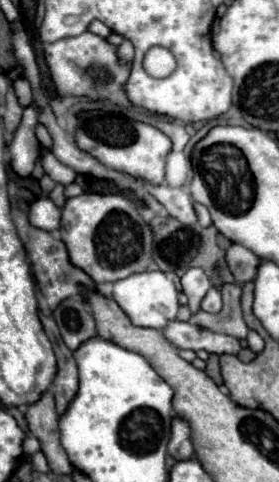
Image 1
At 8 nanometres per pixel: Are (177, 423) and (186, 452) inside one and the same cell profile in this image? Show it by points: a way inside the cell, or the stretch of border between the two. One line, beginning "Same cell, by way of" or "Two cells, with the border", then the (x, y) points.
Same cell, by way of (175, 454), (183, 454)

